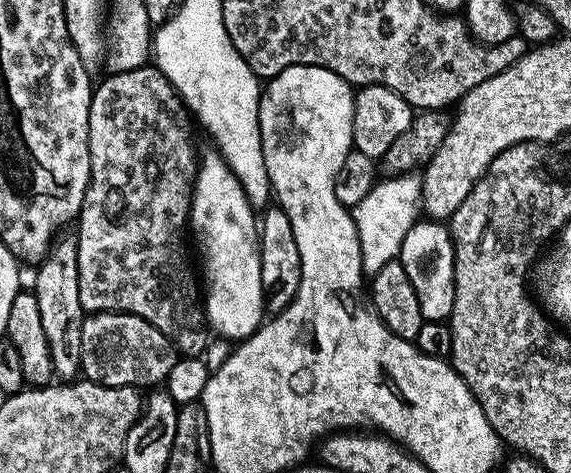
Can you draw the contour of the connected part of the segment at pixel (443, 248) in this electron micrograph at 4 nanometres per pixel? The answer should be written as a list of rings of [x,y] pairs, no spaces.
[[[436,219],[417,220],[416,224],[410,227],[410,231],[406,231],[406,239],[402,239],[398,260],[402,267],[406,267],[406,276],[414,285],[414,295],[418,297],[418,307],[422,309],[425,321],[447,322],[454,307],[454,247],[451,228]]]

